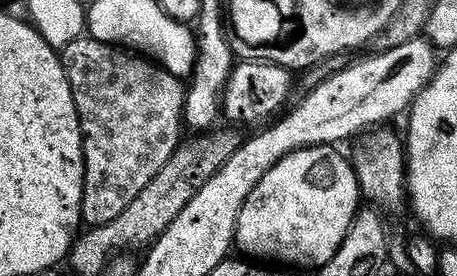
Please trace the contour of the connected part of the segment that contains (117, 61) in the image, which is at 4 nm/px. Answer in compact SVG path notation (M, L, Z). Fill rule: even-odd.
M87 35L66 43L58 52L74 95L82 135L84 186L80 219L88 227L110 223L162 171L162 163L180 144L180 129L185 128L186 85L155 61Z

